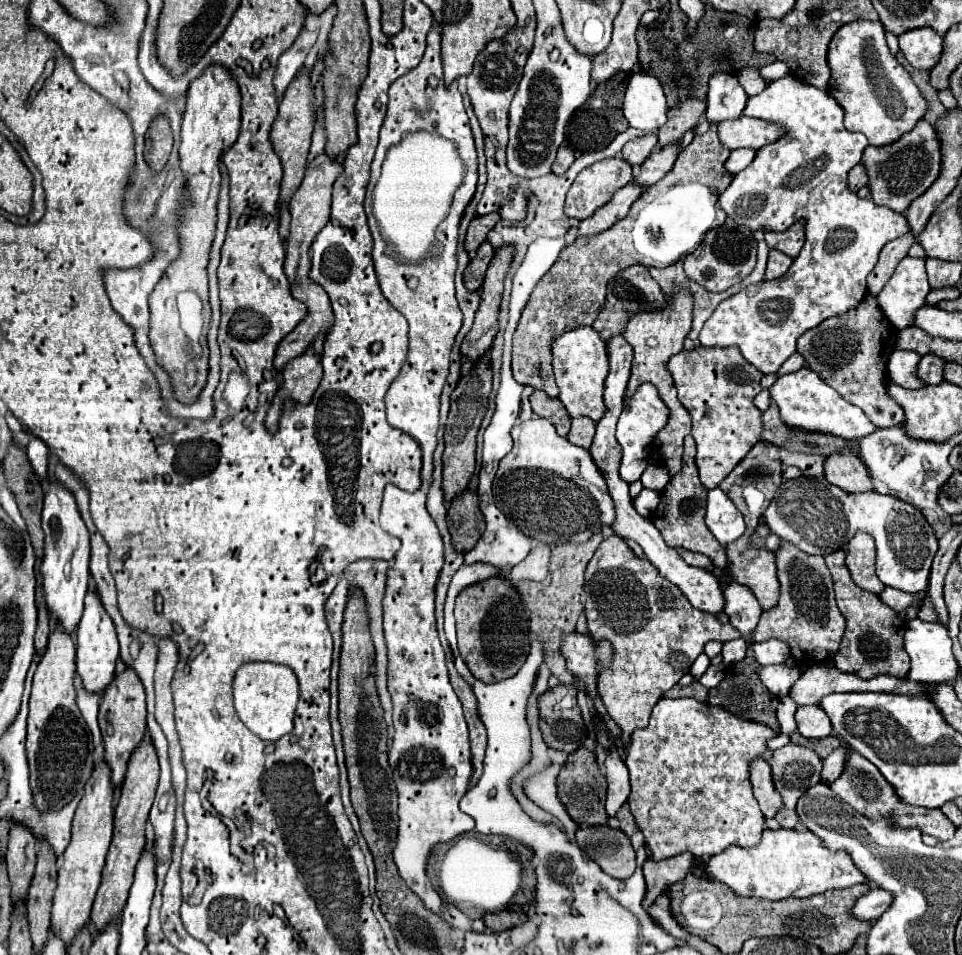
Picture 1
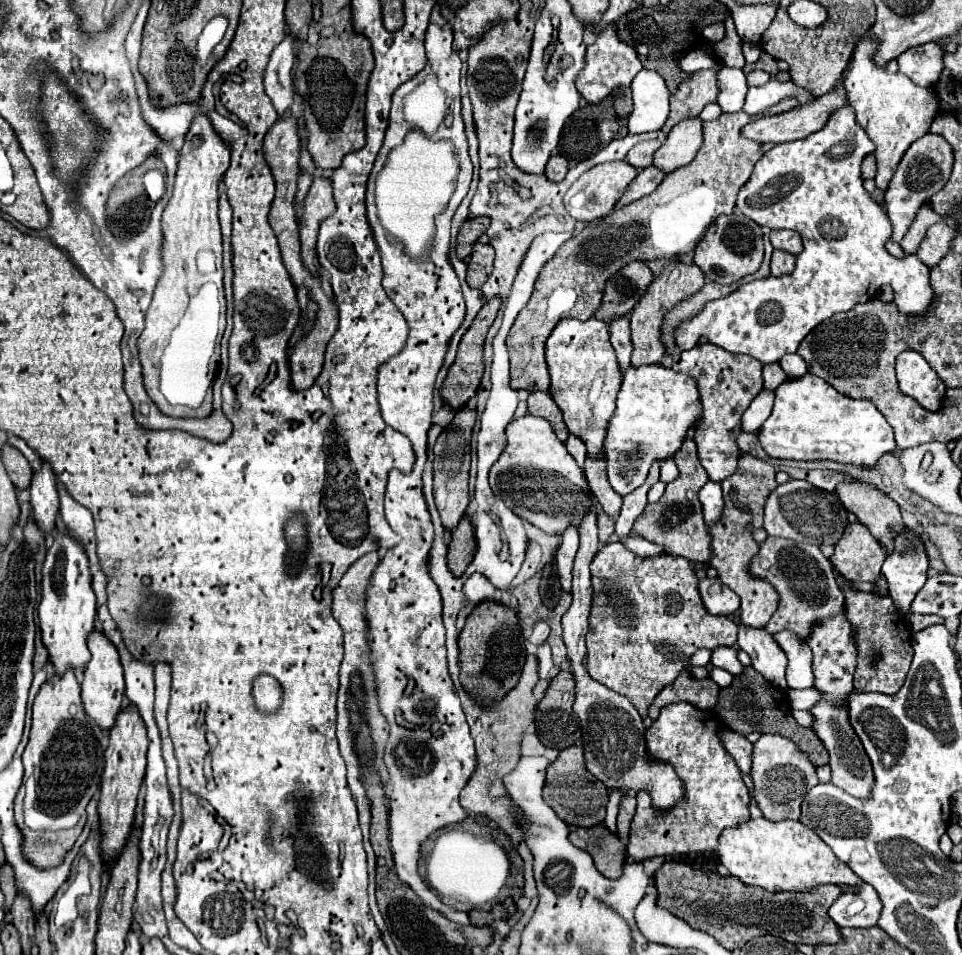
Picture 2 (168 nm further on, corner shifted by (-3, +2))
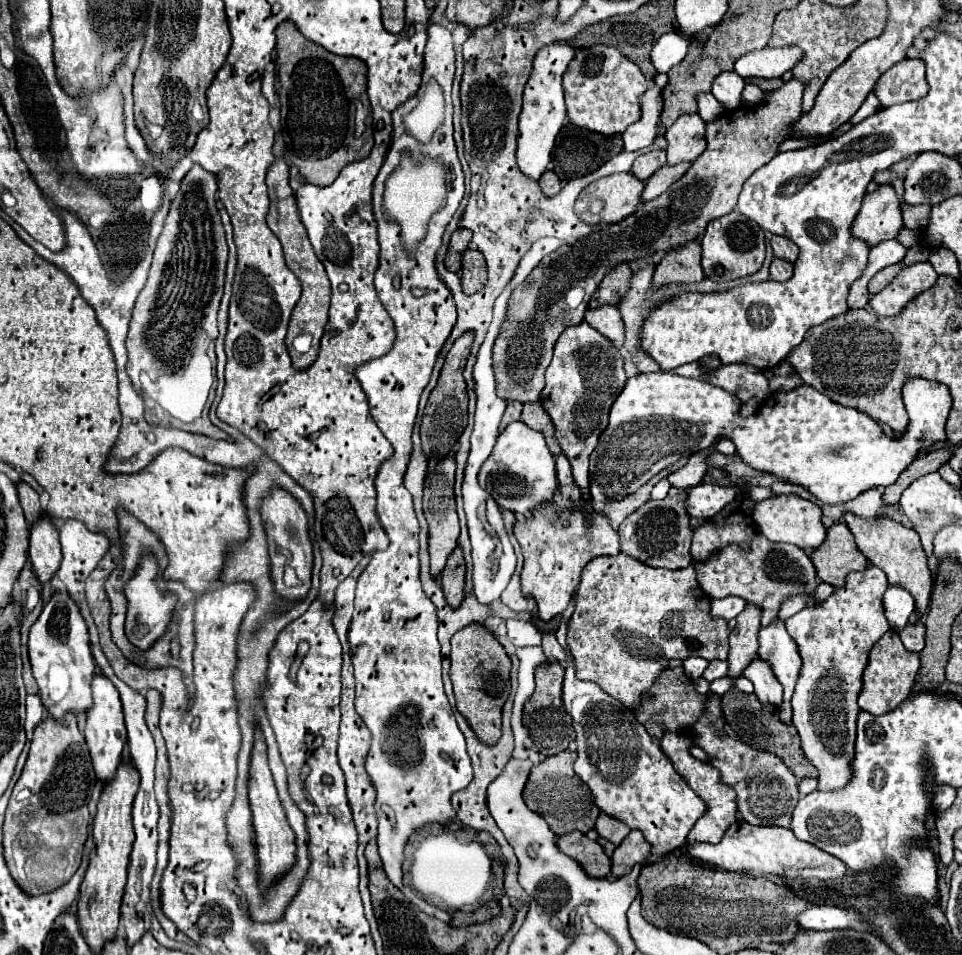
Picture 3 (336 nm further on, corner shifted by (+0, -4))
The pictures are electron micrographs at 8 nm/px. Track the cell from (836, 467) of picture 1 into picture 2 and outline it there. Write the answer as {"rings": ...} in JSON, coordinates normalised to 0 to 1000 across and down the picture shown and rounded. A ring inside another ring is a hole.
{"rings":[[[880,502],[870,508],[870,520],[891,543],[903,552],[905,560],[922,575],[928,575],[928,560],[939,554],[935,529],[912,508]]]}

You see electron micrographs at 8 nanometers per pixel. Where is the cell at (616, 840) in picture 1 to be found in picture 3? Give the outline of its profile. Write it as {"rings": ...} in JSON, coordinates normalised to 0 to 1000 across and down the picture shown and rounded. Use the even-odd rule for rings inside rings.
{"rings":[[[595,870],[578,881],[580,889],[603,904],[603,908],[620,920],[628,920],[634,916],[634,897],[630,897],[628,889],[622,885],[622,881],[611,879],[607,872]]]}

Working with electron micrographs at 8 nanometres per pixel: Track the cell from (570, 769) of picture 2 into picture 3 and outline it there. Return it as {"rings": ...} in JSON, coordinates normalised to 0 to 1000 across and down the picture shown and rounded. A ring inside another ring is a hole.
{"rings":[[[584,786],[580,791],[568,793],[561,801],[553,803],[545,824],[545,841],[555,851],[559,851],[578,874],[588,874],[593,870],[611,872],[624,853],[624,847],[617,843],[617,835],[611,822],[595,805],[597,797],[597,786]]]}

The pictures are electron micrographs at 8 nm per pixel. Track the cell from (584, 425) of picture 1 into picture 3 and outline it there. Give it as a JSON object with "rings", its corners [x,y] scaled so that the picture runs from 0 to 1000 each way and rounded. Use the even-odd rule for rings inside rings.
{"rings":[[[580,476],[578,479],[578,495],[580,495],[580,506],[584,506],[584,510],[590,510],[590,508],[597,506],[595,489],[593,489],[588,476]]]}

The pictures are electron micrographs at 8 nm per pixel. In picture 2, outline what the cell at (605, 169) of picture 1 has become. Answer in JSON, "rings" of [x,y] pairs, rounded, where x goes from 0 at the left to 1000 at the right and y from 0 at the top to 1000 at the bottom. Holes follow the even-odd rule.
{"rings":[[[637,169],[637,171],[625,171],[621,175],[614,175],[612,179],[608,179],[589,200],[587,204],[587,219],[591,221],[591,225],[600,231],[612,234],[619,229],[625,229],[629,225],[633,225],[639,217],[639,213],[643,210],[643,206],[648,204],[650,196],[662,185],[662,177],[656,175],[650,169]]]}

